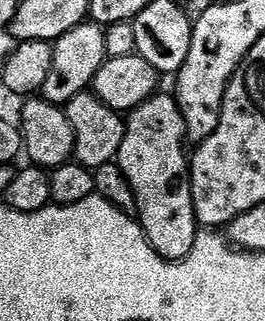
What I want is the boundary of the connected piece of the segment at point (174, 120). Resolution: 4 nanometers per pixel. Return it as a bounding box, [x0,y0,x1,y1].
[116,92,200,262]

